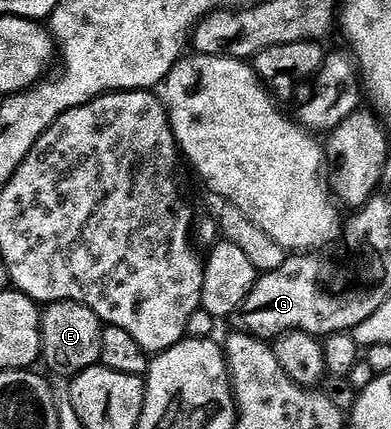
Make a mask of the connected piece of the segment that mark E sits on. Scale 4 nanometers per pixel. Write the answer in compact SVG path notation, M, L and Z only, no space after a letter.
M54 301L45 304L42 309L40 318L40 352L42 354L42 365L49 369L49 374L57 373L60 377L71 379L79 375L82 371L86 371L90 367L100 364L100 356L102 355L102 331L105 324L98 315L94 315L94 311L90 311L90 307L86 307L82 303L74 303L73 301Z

